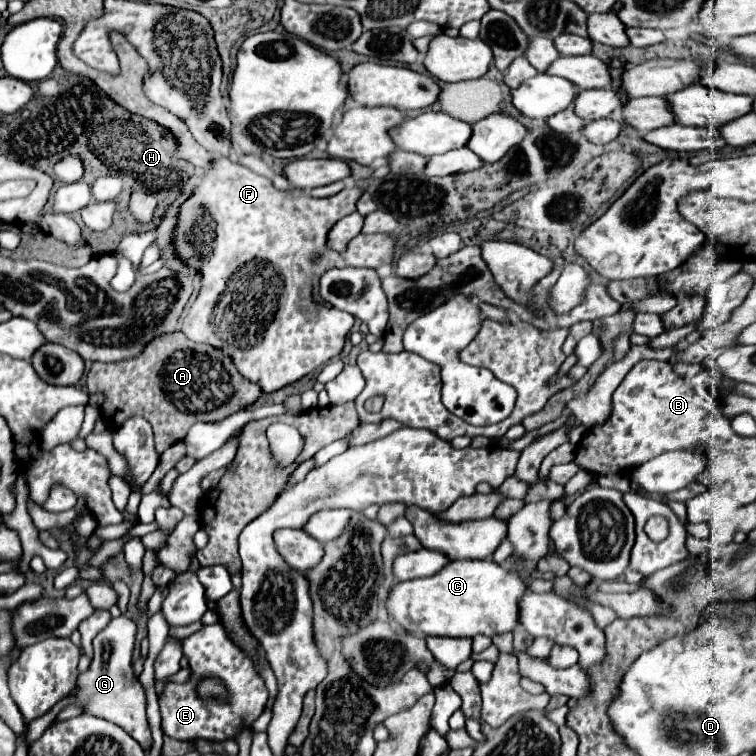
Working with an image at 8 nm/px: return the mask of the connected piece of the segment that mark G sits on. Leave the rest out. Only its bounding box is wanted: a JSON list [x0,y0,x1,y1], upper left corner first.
[25,616,151,752]

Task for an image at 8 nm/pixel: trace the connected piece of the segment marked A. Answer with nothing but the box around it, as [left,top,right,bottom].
[87,332,261,454]

